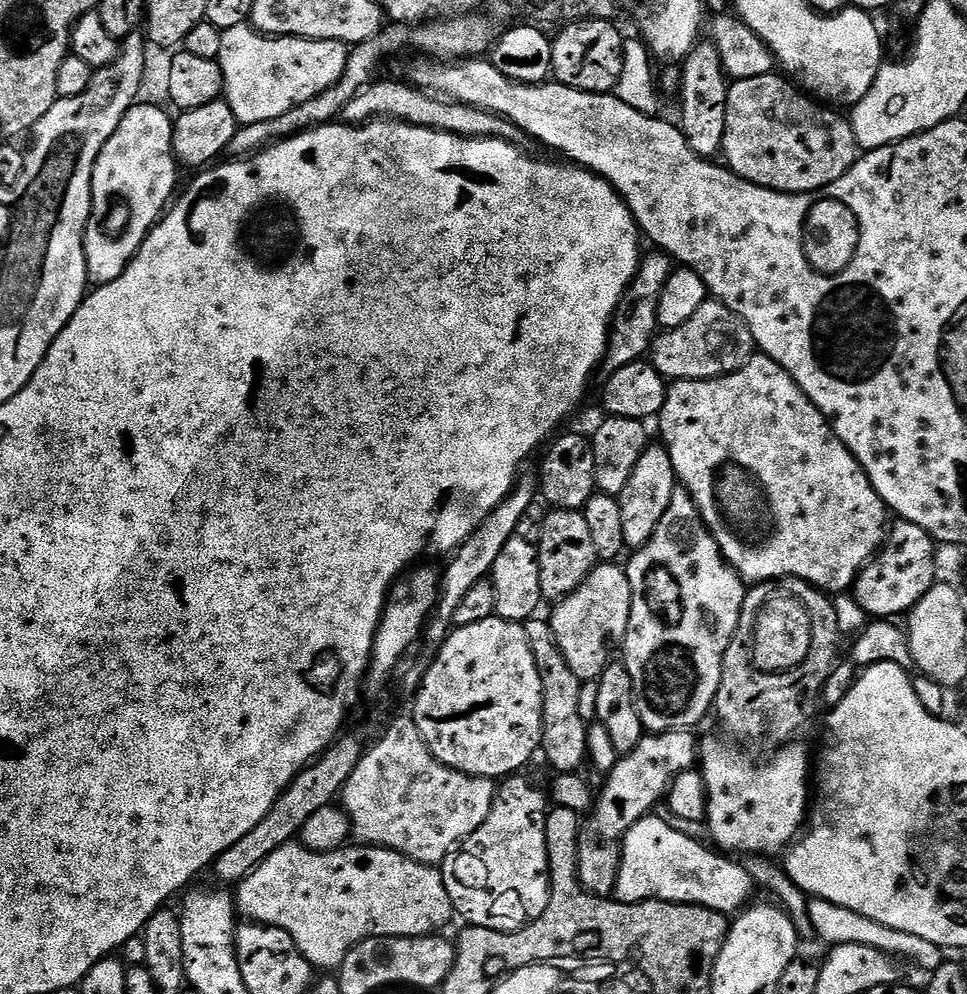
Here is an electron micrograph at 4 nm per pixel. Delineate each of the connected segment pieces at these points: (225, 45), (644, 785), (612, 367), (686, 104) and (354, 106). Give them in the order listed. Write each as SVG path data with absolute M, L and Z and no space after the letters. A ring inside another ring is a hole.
M251 23L230 26L222 31L219 59L224 75L223 99L234 110L237 125L278 118L295 104L310 102L310 98L334 86L346 70L349 51L349 45L340 40L264 36Z
M692 730L646 734L636 749L621 755L612 771L607 773L605 780L608 781L595 797L574 849L574 872L585 892L605 898L615 893L624 835L667 797L669 786L683 772L693 771L698 760L696 735Z
M662 251L641 255L640 268L624 296L616 316L612 320L612 333L608 335L608 353L604 355L602 365L605 373L611 374L631 363L643 361L651 353L652 342L658 335L658 302L662 292L674 271L674 261Z
M704 38L692 48L682 62L684 69L678 72L678 93L680 92L680 133L690 142L690 150L699 156L712 158L723 149L726 134L726 102L730 87L729 77L724 71L720 51L711 39Z
M397 79L398 81L383 80L373 84L371 88L364 89L355 100L345 106L342 116L343 123L367 124L381 118L391 118L417 124L423 128L433 128L439 132L454 132L457 136L469 136L470 138L495 136L497 140L508 140L512 144L523 145L525 143L526 137L523 130L492 112L422 92L419 88L414 88L411 84L401 82L399 79Z

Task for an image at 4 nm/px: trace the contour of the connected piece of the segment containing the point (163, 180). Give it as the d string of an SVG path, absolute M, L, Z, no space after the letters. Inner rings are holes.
M137 103L126 118L122 118L118 130L114 130L106 146L102 146L98 162L94 162L92 213L84 231L86 270L88 283L92 286L114 282L128 269L128 263L140 252L148 233L160 223L170 201L177 195L178 165L172 145L173 117L168 117L152 104L144 103ZM119 200L128 200L128 204L132 204L132 228L128 228L128 236L124 236L124 240L112 242L104 224Z

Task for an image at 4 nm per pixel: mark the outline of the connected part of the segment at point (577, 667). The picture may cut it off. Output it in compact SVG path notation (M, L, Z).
M616 562L597 563L586 582L565 600L559 601L550 615L556 644L562 650L573 674L582 682L595 682L610 663L608 643L623 641L632 613L632 591L627 571Z

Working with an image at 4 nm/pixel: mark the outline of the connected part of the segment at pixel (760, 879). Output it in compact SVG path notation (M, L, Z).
M749 855L743 866L750 874L755 885L770 892L777 903L786 910L804 908L808 904L808 920L812 928L828 943L828 946L837 944L853 944L854 946L870 946L874 950L886 953L887 956L909 960L917 964L925 974L931 974L946 963L945 949L934 946L934 942L926 942L926 938L918 938L918 934L906 934L902 930L890 930L890 926L882 926L882 922L874 922L874 918L866 918L866 914L854 914L854 910L846 910L846 906L834 906L829 900L809 899L797 884L789 878L783 867L771 857Z

